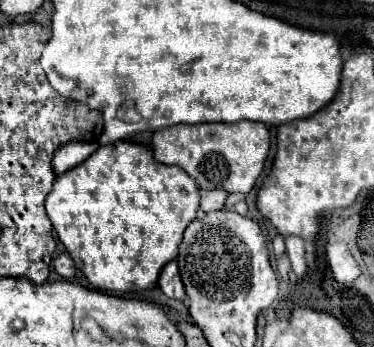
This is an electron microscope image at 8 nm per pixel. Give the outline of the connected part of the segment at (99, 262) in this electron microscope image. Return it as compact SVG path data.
M119 140L57 176L45 210L57 238L89 284L123 296L157 286L163 266L179 252L183 230L197 216L197 192L187 172L159 164L147 146Z

